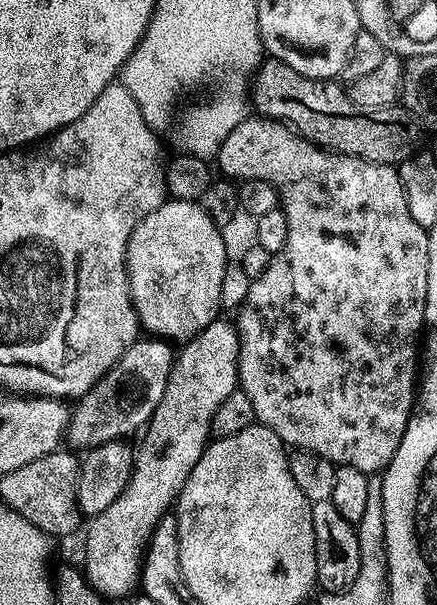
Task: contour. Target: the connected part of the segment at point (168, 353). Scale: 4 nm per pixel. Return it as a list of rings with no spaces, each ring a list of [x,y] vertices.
[[[160,338],[135,340],[134,345],[123,354],[122,359],[114,363],[112,370],[108,370],[108,374],[100,377],[84,395],[77,397],[75,404],[78,405],[69,413],[64,431],[65,443],[70,443],[71,445],[67,445],[74,450],[79,450],[78,448],[89,450],[99,448],[101,444],[107,444],[110,440],[122,440],[128,432],[137,433],[145,429],[150,423],[156,406],[160,406],[160,398],[164,398],[164,386],[168,386],[168,374],[171,366],[174,365],[176,355],[175,349],[170,348],[173,347]]]

